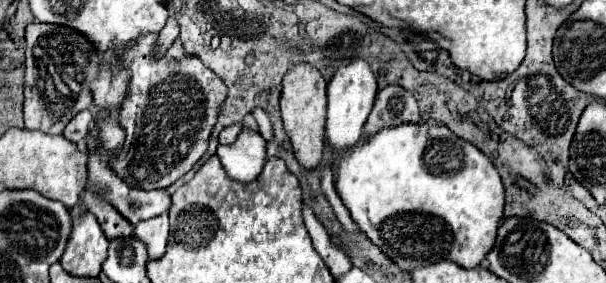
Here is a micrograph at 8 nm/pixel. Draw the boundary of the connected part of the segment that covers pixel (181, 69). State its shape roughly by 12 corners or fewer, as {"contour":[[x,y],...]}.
{"contour":[[156,34],[124,54],[112,170],[168,188],[208,150],[226,84]]}

